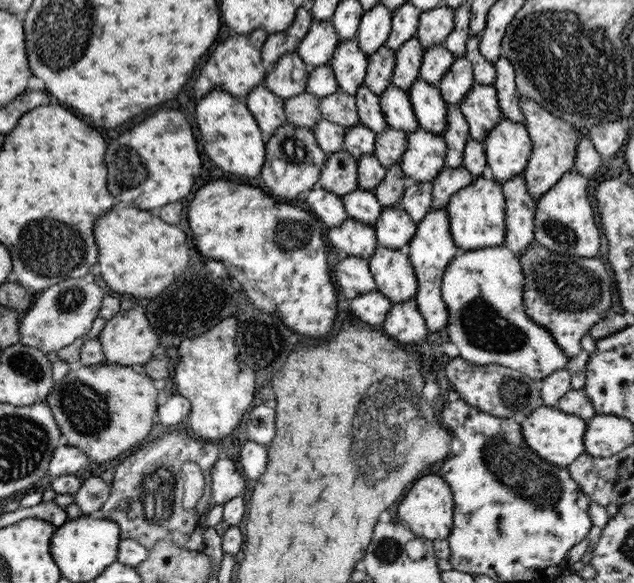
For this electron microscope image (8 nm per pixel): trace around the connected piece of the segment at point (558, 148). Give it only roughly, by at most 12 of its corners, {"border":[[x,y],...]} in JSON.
{"border":[[518,95],[535,201],[573,170],[576,130]]}

